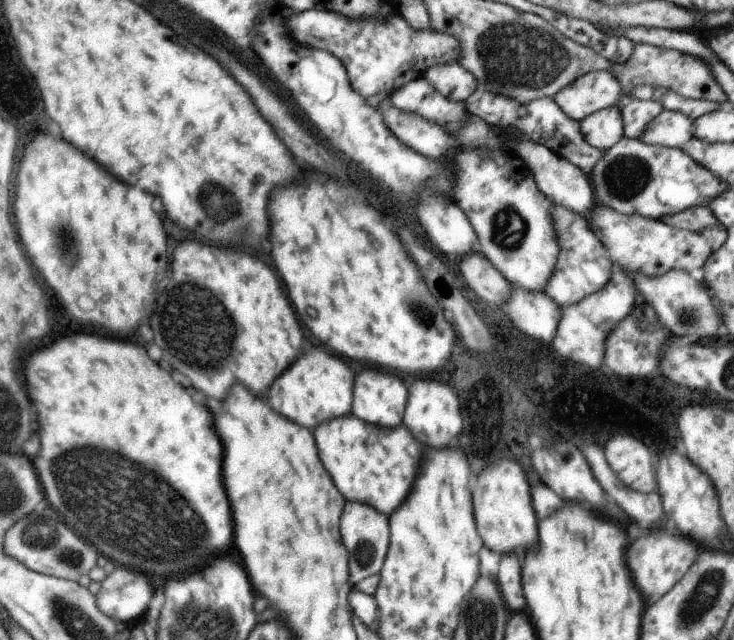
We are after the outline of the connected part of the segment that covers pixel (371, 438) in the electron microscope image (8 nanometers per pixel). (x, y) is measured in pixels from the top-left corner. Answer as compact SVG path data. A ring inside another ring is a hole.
M352 414L341 415L319 424L315 428L315 440L319 440L323 466L335 476L335 488L347 500L365 502L385 516L405 500L419 462L419 444L407 428L401 424L399 428L383 428L364 423Z

